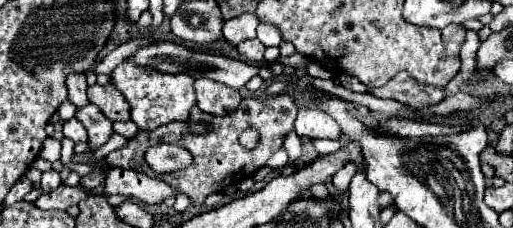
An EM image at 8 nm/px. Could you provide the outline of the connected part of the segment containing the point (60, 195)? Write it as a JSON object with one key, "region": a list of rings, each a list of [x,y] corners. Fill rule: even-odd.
{"region":[[[60,185],[52,193],[40,195],[34,205],[40,207],[40,209],[60,209],[60,211],[66,211],[70,205],[78,205],[82,199],[86,199],[88,193],[90,191],[86,191],[84,187],[66,187],[66,185]]]}

